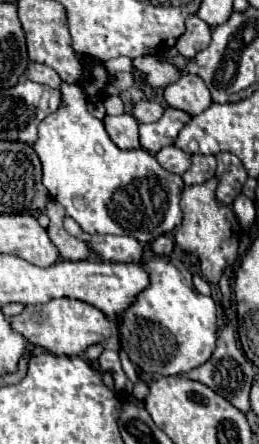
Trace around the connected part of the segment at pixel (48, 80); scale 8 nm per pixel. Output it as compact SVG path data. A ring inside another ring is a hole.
M32 62L28 66L26 78L32 82L38 82L38 84L46 84L46 86L56 88L56 90L60 90L60 86L62 86L62 78L56 74L56 70L46 66L46 64L38 64L38 62Z

